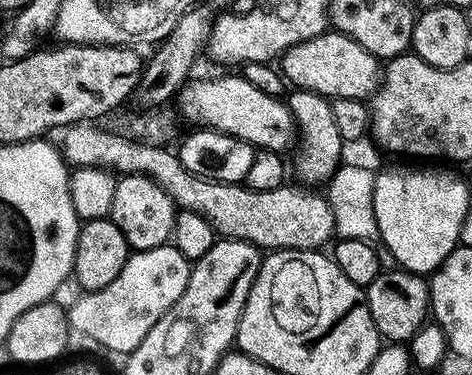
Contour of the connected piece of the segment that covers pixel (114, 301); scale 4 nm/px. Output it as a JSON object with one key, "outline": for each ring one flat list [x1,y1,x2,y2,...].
{"outline":[[151,249,134,251,127,258,123,270,119,270,119,278,115,278,115,282,94,292,85,292,73,305,68,305,67,321,70,329,74,333,82,332,87,339,94,340,95,343,102,344,103,347,110,348,113,352,121,352,120,354,128,354,133,351,135,346,139,346,139,342,143,342,147,330,151,330,153,323,172,306,173,302,179,298,181,291,187,286,191,267,190,261,181,258,178,259,178,264,161,264,158,266,157,272,153,272,153,257,155,257,155,252]]}

